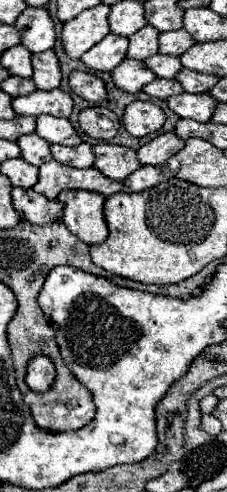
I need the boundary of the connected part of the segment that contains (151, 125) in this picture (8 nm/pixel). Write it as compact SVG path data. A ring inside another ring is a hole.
M140 100L128 104L124 118L122 118L126 132L136 138L158 132L162 128L164 120L166 120L166 116L164 116L162 108L158 108L152 102L140 102Z

